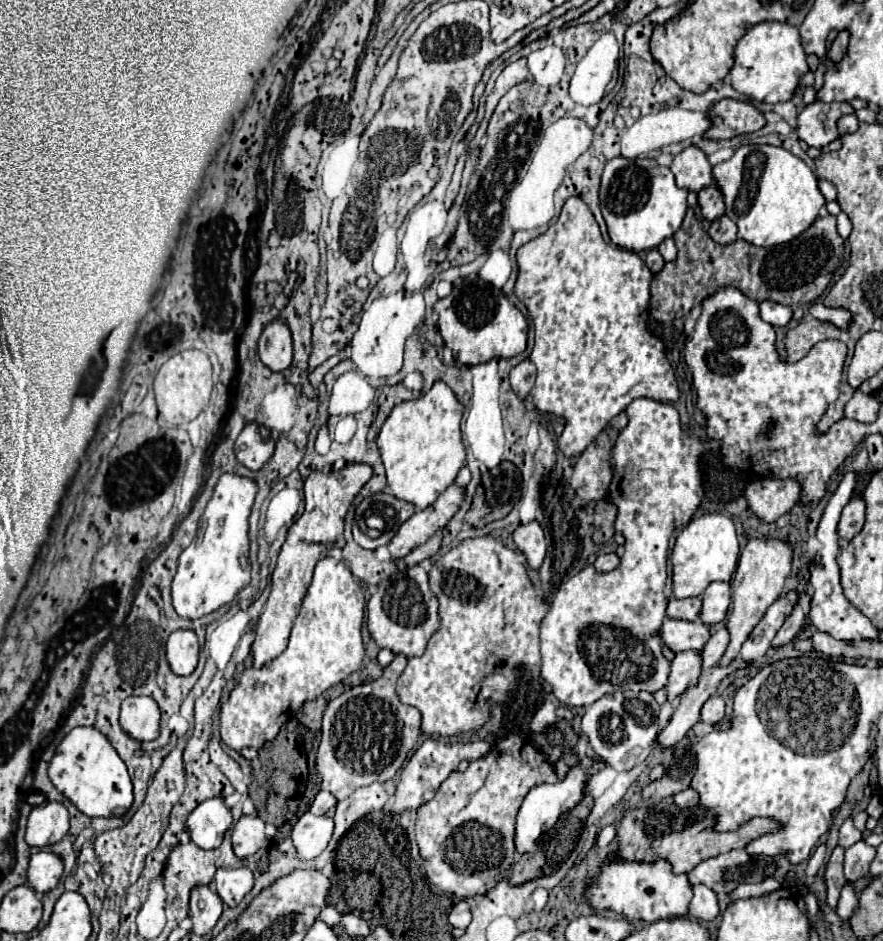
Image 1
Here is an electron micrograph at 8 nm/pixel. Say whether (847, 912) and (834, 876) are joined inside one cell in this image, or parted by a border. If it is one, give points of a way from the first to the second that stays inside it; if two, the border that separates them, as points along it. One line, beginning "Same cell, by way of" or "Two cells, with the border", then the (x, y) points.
Two cells, with the border (835, 910), (839, 901), (841, 890), (848, 881)

